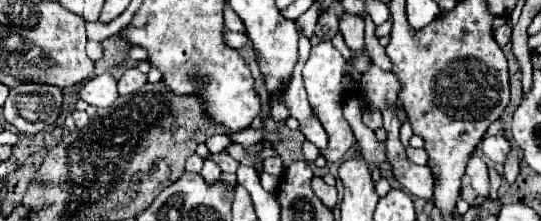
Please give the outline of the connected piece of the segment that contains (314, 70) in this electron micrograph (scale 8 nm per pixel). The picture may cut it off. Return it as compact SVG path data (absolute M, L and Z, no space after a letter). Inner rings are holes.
M320 42L316 46L312 46L310 58L302 70L302 78L304 78L304 88L306 88L308 100L312 110L318 114L318 120L322 122L328 138L330 138L330 146L328 146L328 160L342 160L344 152L356 144L356 138L350 130L350 124L344 120L342 116L342 106L348 98L348 94L344 92L340 78L342 78L342 68L344 68L344 56L334 48L332 42Z

